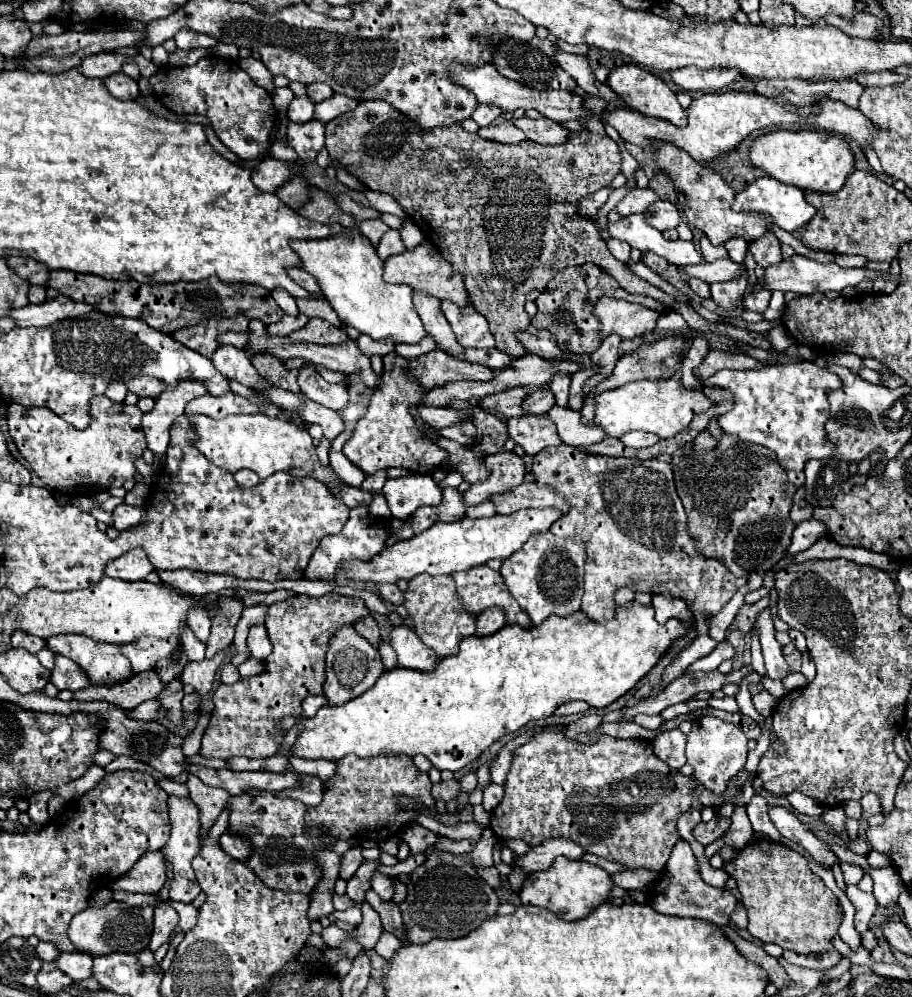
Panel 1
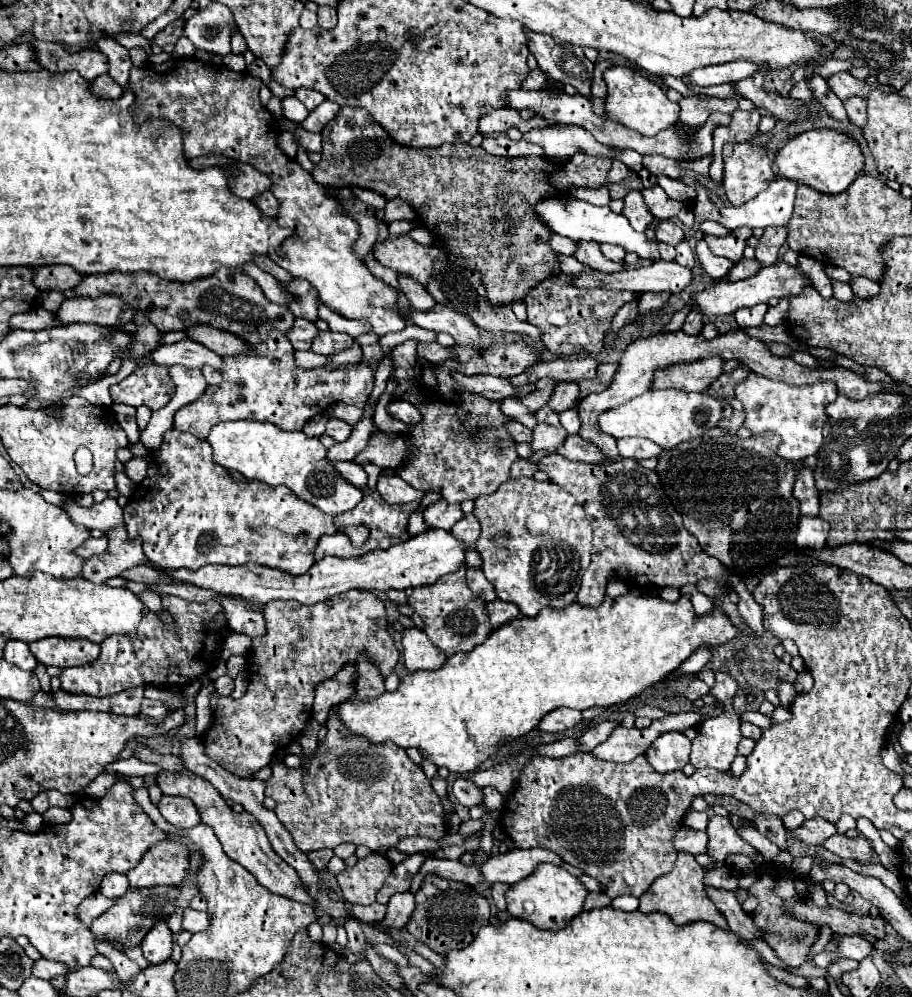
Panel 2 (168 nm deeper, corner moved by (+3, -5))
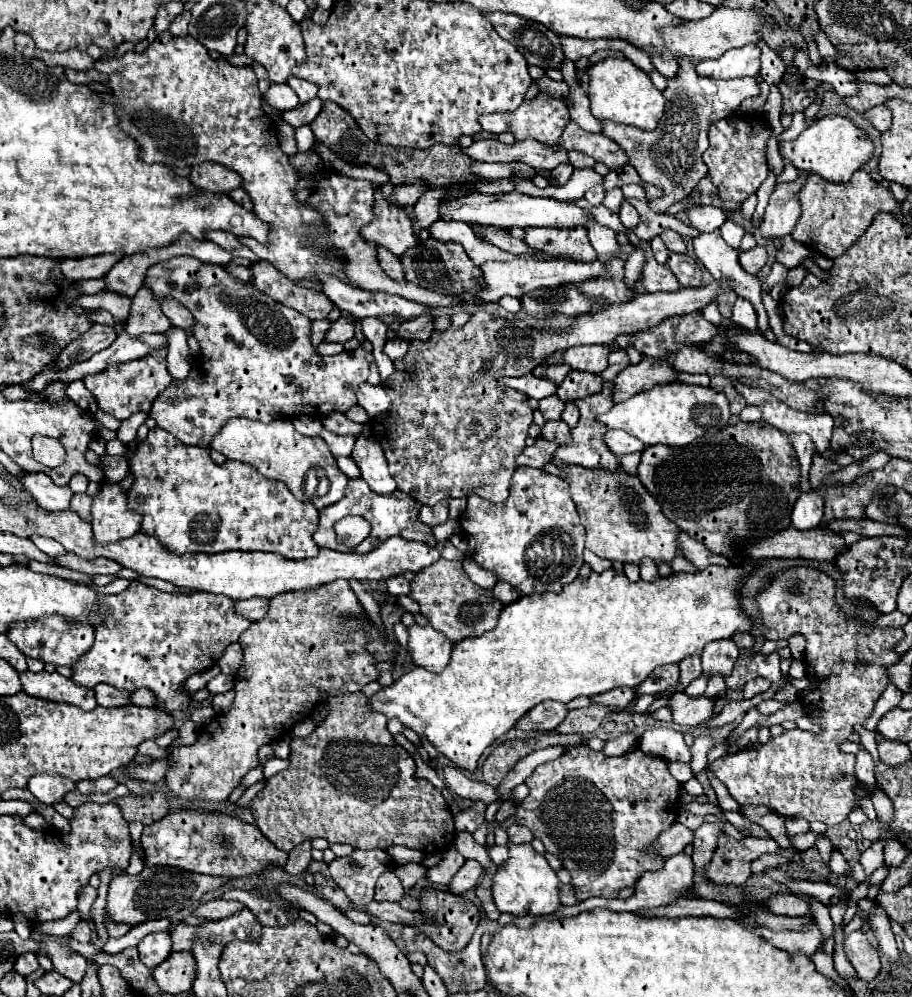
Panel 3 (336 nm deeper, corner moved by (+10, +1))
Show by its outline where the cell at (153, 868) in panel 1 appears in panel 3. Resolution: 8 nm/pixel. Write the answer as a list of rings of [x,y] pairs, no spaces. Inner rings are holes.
[[[174,811],[156,821],[154,825],[144,827],[142,833],[142,849],[144,849],[144,865],[146,867],[176,867],[192,873],[204,875],[220,875],[220,877],[240,877],[262,871],[270,863],[286,865],[288,853],[276,849],[256,827],[230,817],[230,815],[214,815],[214,813],[198,813],[198,811]]]

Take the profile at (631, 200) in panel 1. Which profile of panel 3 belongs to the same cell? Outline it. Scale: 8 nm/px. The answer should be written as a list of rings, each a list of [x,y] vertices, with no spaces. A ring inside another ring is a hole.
[[[622,201],[622,207],[620,207],[620,221],[622,221],[626,227],[630,227],[630,229],[634,229],[634,227],[640,223],[640,215],[638,215],[636,207],[630,205],[628,201]]]

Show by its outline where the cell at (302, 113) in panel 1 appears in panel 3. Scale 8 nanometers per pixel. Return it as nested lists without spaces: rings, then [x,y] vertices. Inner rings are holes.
[[[272,83],[270,89],[264,93],[264,99],[268,105],[272,105],[278,111],[290,111],[300,103],[298,95],[286,83],[282,83],[282,85]]]

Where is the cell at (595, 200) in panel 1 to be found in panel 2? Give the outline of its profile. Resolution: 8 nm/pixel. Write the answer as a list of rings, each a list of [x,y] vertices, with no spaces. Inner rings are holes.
[[[549,197],[549,199],[541,199],[541,203],[537,203],[535,207],[537,219],[547,225],[553,233],[561,235],[561,237],[569,237],[573,241],[585,239],[585,241],[595,241],[595,243],[611,243],[611,245],[621,245],[625,251],[633,251],[637,253],[641,259],[649,259],[649,261],[657,261],[659,259],[659,251],[655,243],[649,243],[645,239],[645,233],[637,233],[627,217],[613,213],[607,205],[605,207],[593,207],[585,201],[577,201],[571,197]]]

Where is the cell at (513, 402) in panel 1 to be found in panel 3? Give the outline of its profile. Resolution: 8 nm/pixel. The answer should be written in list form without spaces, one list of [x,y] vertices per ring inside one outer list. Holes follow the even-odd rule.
[[[562,363],[562,365],[548,365],[544,377],[550,379],[550,381],[554,381],[554,383],[558,385],[558,383],[568,375],[568,373],[570,373],[570,367],[564,365],[564,363]]]

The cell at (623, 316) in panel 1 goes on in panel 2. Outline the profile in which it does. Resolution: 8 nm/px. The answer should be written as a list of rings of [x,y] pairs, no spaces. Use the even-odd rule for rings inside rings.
[[[653,291],[643,293],[641,299],[639,299],[639,307],[641,307],[639,313],[653,313],[653,311],[661,309],[667,303],[669,297],[671,297],[671,291],[665,291],[665,293],[653,293]]]

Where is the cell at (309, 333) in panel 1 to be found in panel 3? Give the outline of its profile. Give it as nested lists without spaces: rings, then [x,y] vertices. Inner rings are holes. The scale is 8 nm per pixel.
[[[340,317],[338,321],[332,323],[332,327],[328,329],[324,341],[328,341],[328,343],[346,343],[352,337],[354,337],[354,323],[346,317]]]

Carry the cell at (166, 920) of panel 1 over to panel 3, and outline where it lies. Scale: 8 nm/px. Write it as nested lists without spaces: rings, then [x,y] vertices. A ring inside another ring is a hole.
[[[160,931],[160,933],[150,933],[146,935],[140,943],[138,943],[138,951],[140,951],[140,961],[146,967],[156,967],[158,963],[162,963],[168,955],[170,955],[170,933],[168,931]]]

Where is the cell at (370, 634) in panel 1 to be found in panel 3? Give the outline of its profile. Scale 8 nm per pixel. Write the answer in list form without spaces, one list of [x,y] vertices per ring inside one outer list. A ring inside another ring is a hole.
[[[362,691],[332,695],[326,703],[328,715],[312,735],[306,739],[290,737],[290,767],[269,778],[252,801],[254,817],[262,835],[286,853],[298,843],[316,837],[322,837],[328,843],[350,843],[354,849],[386,849],[390,845],[404,845],[426,855],[446,851],[456,837],[446,799],[430,781],[416,777],[414,759],[388,733],[386,717],[372,713],[366,707],[368,697]]]

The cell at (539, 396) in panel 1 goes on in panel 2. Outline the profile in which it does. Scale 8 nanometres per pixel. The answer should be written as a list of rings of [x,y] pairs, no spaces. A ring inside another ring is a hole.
[[[559,383],[547,405],[551,405],[555,411],[563,413],[567,409],[577,407],[577,403],[579,403],[579,385],[577,383]]]

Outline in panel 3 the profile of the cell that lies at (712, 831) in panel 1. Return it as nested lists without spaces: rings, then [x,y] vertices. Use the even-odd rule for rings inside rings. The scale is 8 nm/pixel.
[[[676,821],[670,829],[660,833],[652,851],[662,857],[672,857],[676,853],[682,853],[684,847],[690,843],[692,843],[692,831],[686,825],[682,825],[680,821]]]

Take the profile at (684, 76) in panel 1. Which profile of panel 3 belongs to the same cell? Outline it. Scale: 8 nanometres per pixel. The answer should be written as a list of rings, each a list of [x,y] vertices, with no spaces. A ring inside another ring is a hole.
[[[744,45],[738,49],[726,51],[718,59],[700,61],[696,73],[712,79],[736,79],[736,77],[756,77],[760,71],[760,47]]]

